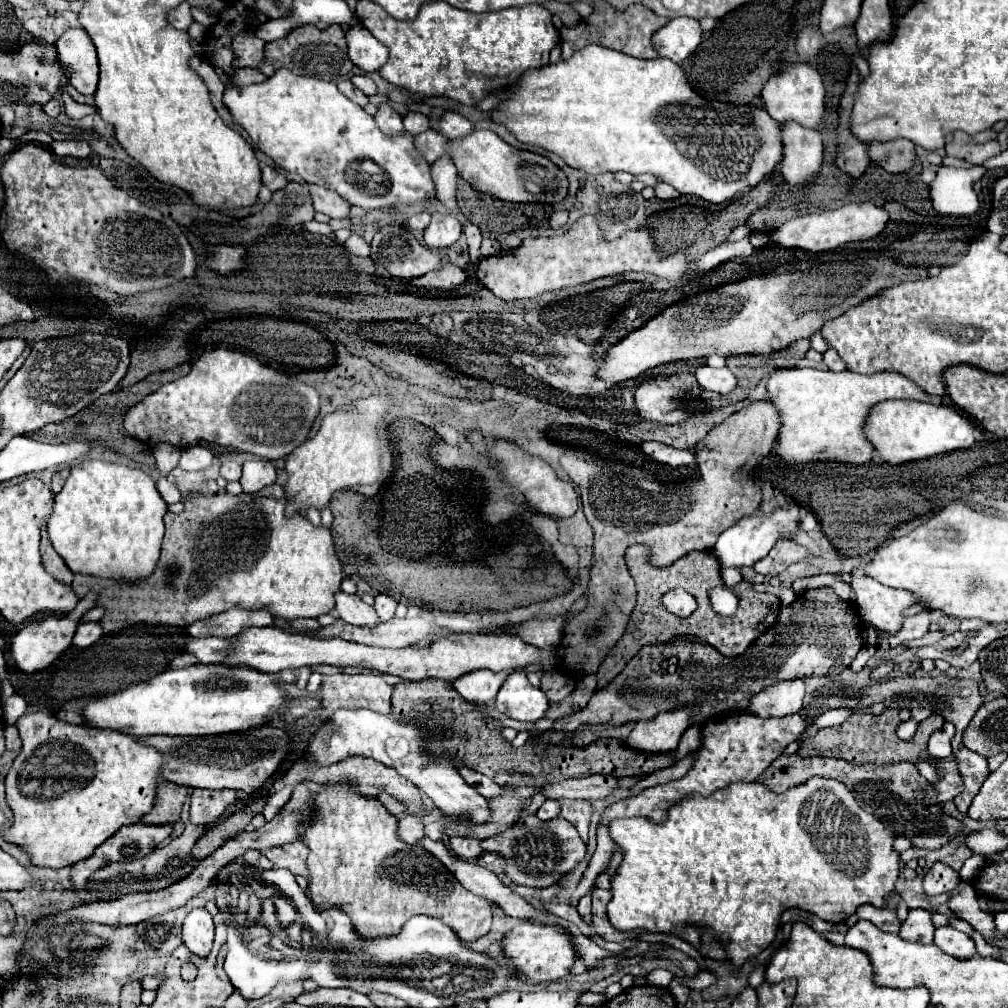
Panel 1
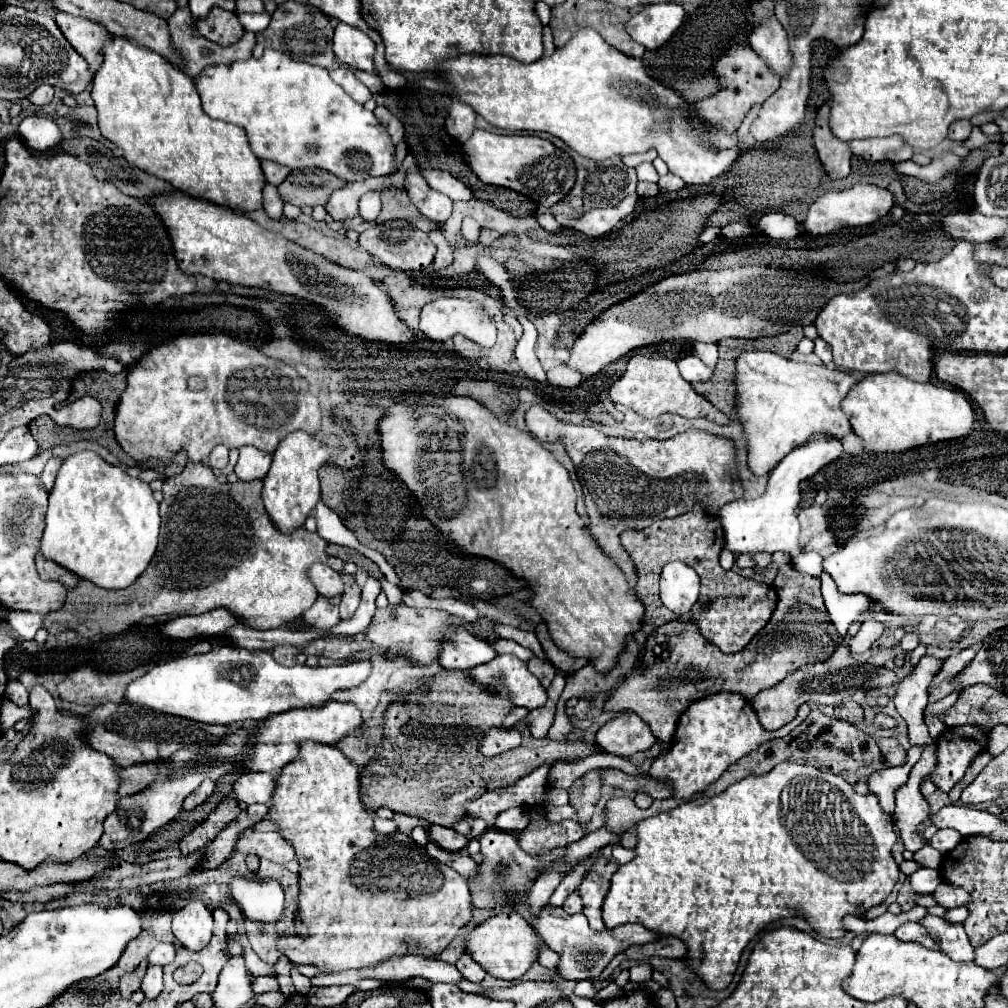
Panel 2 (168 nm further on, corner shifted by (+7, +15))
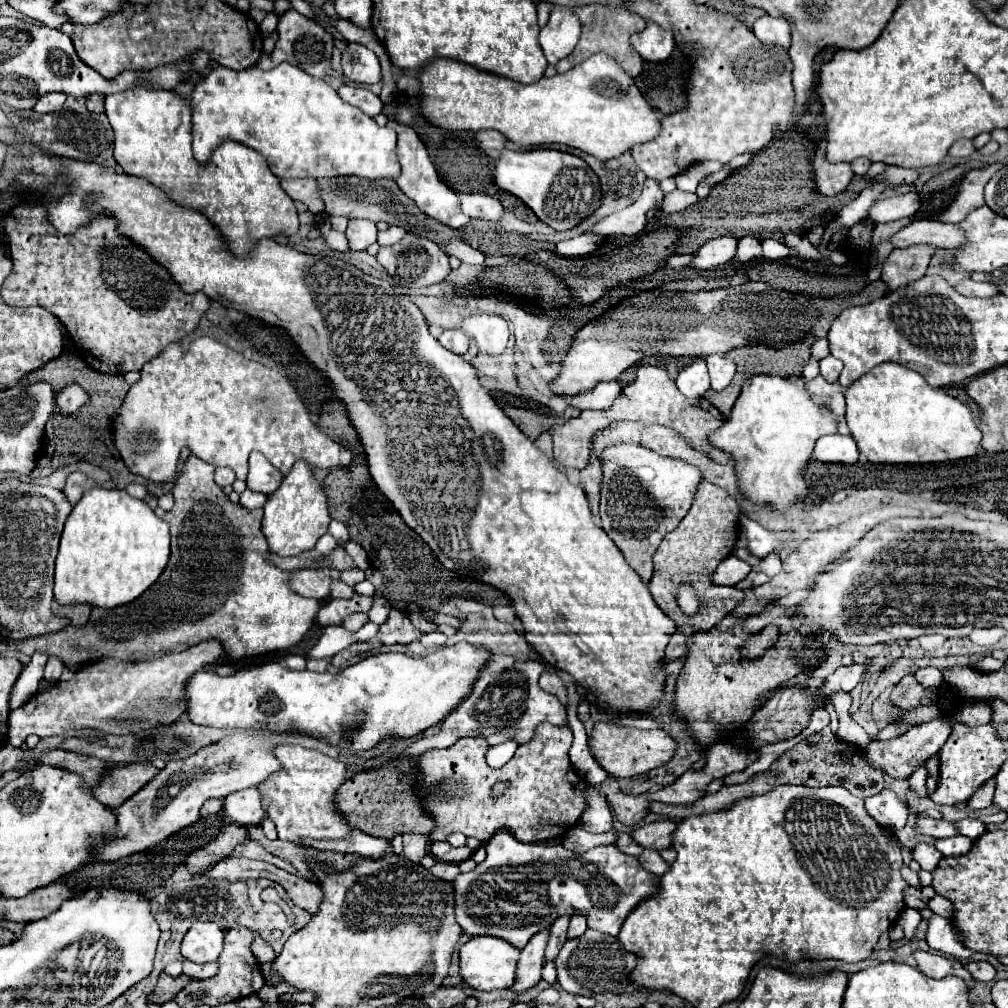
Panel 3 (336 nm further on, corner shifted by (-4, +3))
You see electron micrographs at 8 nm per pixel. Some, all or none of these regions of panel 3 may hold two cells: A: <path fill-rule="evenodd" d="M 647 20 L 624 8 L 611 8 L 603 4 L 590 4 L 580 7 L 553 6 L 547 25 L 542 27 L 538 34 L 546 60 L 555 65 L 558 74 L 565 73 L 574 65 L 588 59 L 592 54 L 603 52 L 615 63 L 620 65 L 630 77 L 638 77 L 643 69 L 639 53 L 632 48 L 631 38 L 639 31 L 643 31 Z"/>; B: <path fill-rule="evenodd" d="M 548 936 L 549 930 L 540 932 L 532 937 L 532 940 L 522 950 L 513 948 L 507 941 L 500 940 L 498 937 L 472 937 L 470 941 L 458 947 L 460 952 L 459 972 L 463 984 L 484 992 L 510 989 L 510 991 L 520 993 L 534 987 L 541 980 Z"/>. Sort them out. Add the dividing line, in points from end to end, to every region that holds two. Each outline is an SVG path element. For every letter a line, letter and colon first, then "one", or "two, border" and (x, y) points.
A: two, border (571, 8), (570, 10), (577, 17), (580, 24), (579, 38), (573, 49), (555, 65)
B: two, border (521, 950), (515, 963), (515, 973), (509, 988)

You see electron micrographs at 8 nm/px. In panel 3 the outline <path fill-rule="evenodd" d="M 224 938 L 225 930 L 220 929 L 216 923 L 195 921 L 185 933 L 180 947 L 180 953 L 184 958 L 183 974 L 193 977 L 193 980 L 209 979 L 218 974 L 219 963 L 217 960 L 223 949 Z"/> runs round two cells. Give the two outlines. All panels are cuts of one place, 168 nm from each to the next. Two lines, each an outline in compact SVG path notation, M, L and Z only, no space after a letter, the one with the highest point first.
M195 921L185 933L180 953L186 961L203 964L217 961L223 949L225 930L216 923Z
M183 961L183 974L193 977L193 980L203 980L212 978L213 975L218 974L218 961L211 961L209 963L197 964L192 961Z

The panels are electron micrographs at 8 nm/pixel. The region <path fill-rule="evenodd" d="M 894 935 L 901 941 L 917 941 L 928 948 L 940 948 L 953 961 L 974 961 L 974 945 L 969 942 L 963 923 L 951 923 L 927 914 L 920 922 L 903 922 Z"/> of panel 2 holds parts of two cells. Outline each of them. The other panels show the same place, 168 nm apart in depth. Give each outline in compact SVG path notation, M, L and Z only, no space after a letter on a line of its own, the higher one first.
M930 914L920 922L951 960L974 961L974 945L969 942L963 923L951 923L943 917Z
M903 922L894 931L894 935L901 941L917 941L928 948L939 948L939 944L929 936L929 932L927 932L927 929L925 929L921 922Z

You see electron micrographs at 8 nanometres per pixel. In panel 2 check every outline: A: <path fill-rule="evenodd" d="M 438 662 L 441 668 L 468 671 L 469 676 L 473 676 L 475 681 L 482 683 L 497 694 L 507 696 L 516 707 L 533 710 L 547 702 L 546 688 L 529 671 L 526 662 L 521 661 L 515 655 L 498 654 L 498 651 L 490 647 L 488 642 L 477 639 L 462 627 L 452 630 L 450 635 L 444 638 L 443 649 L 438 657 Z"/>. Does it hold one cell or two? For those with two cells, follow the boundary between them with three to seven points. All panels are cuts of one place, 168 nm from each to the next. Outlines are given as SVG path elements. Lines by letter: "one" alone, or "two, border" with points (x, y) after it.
A: two, border (498, 654), (487, 662), (479, 664), (468, 671)

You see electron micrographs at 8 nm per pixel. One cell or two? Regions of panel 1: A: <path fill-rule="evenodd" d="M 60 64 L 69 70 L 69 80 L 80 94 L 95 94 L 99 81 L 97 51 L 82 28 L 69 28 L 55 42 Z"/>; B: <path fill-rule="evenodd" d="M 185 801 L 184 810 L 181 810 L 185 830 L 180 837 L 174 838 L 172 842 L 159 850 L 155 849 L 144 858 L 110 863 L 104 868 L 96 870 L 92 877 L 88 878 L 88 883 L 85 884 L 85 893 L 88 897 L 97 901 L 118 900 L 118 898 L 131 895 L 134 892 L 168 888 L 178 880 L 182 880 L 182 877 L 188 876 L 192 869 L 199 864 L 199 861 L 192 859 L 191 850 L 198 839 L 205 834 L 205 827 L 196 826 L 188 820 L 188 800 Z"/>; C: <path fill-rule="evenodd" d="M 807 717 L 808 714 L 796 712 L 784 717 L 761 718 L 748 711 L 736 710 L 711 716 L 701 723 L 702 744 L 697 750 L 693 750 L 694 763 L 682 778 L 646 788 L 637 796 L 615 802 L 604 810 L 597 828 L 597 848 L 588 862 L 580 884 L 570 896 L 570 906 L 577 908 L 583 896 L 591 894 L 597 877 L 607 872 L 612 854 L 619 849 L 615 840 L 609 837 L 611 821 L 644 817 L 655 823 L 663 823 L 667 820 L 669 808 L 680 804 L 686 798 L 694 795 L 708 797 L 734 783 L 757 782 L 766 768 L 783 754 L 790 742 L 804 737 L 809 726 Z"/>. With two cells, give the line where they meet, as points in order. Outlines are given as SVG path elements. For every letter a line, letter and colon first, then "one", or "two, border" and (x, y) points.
A: one
B: one
C: one

